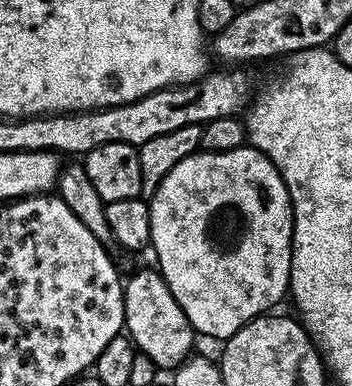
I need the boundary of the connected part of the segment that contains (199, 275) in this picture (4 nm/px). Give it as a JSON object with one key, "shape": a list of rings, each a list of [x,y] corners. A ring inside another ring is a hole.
{"shape":[[[246,145],[230,151],[202,151],[198,149],[191,157],[183,157],[167,177],[155,189],[148,200],[151,213],[151,251],[157,254],[156,270],[160,271],[165,284],[171,289],[175,301],[187,313],[187,321],[191,321],[194,332],[198,336],[210,335],[213,339],[224,341],[232,337],[245,323],[250,323],[258,315],[274,310],[273,307],[281,298],[286,298],[289,290],[289,274],[291,273],[291,253],[293,252],[293,202],[289,199],[289,190],[283,177],[275,169],[275,165],[262,151],[256,151],[252,145]]]}

